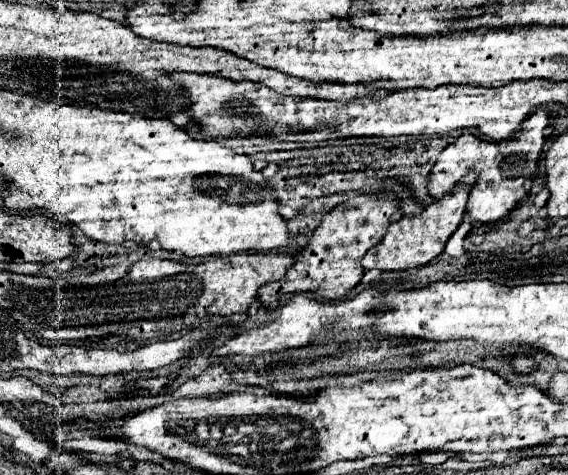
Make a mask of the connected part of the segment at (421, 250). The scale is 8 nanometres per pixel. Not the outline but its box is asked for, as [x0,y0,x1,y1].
[363,183,471,271]

